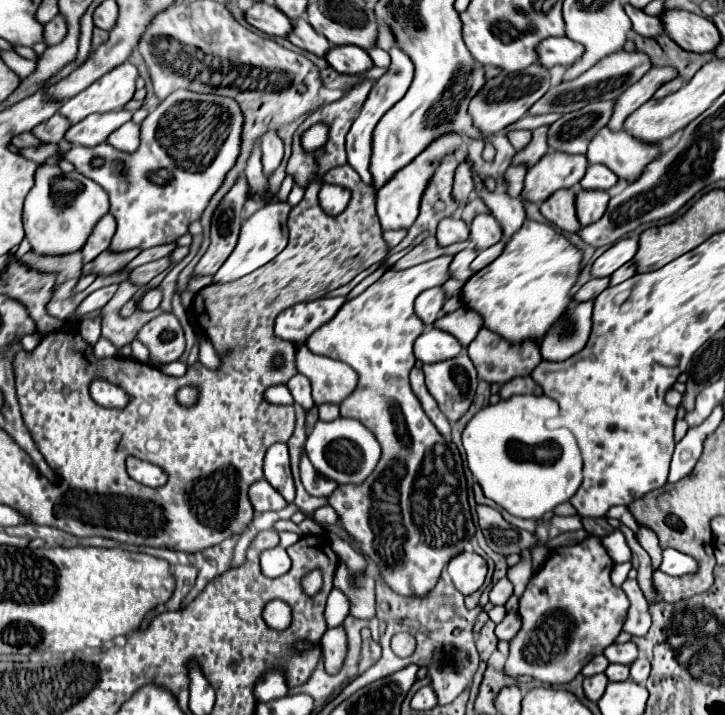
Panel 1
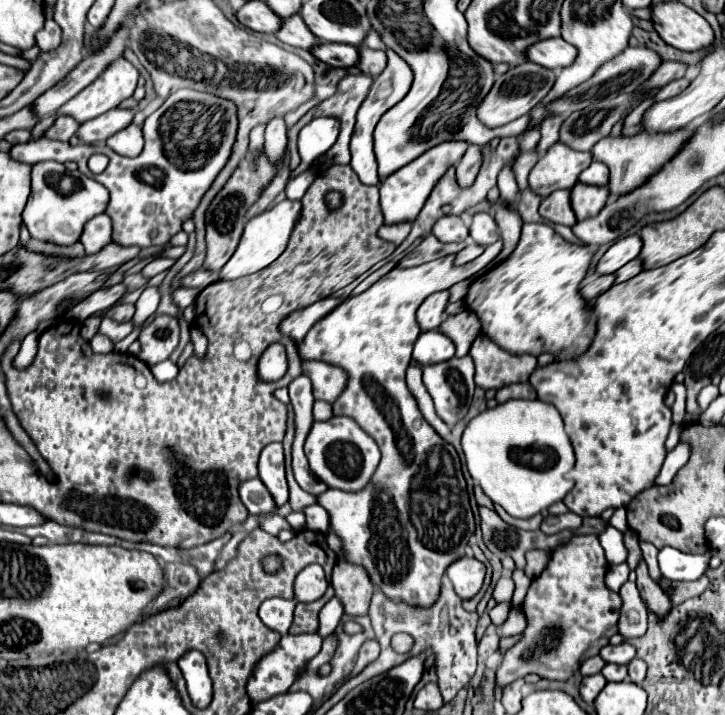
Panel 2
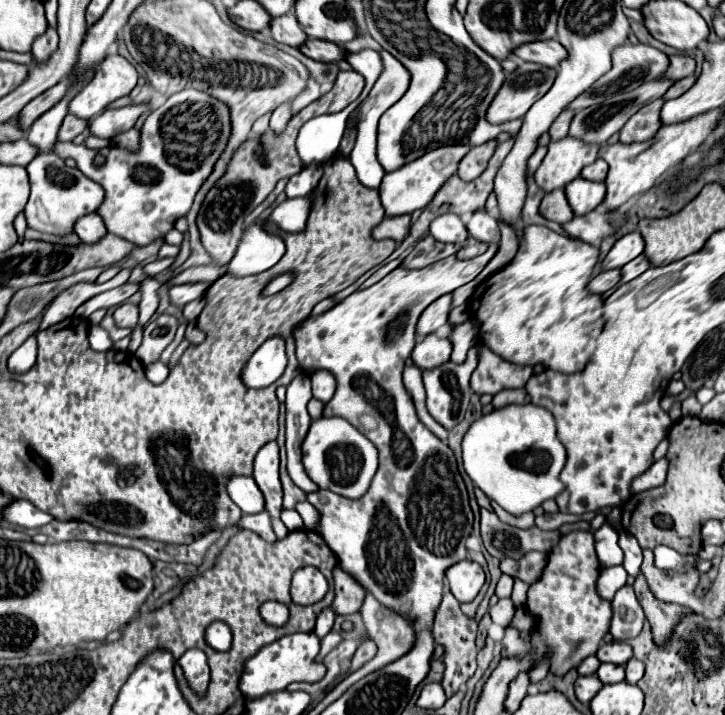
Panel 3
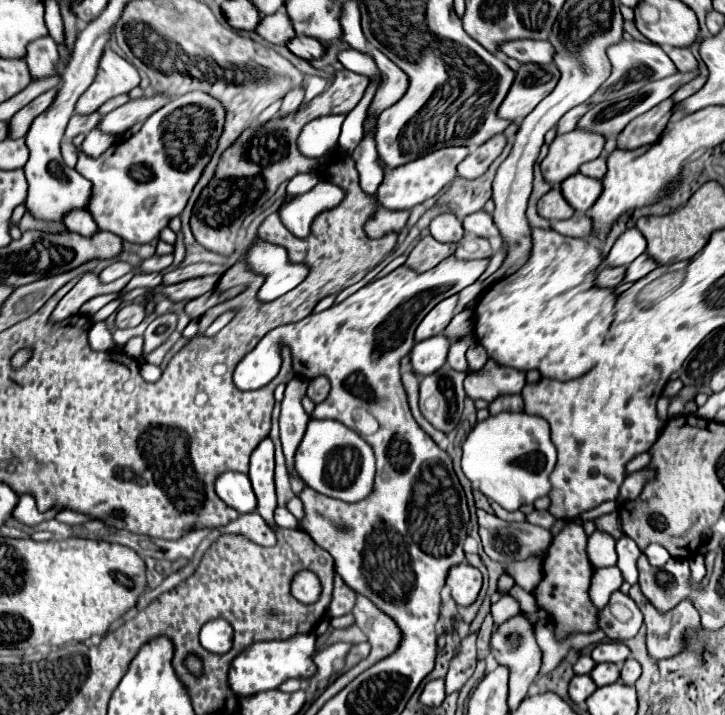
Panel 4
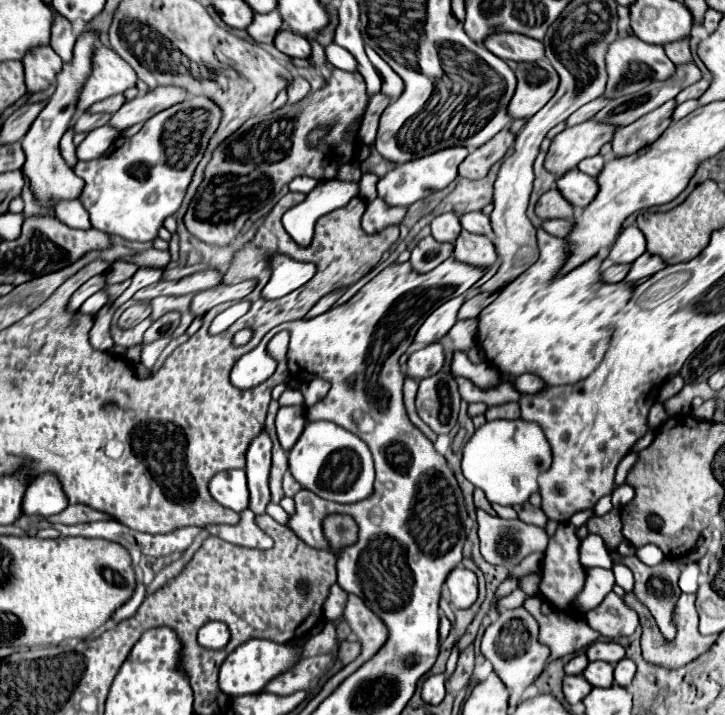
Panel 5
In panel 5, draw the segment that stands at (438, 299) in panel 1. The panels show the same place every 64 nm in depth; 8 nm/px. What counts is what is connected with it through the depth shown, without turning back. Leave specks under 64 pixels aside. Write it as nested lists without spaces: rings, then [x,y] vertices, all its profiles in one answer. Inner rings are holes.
[[[458,296],[458,298],[452,298],[452,300],[444,302],[440,308],[436,308],[426,318],[426,322],[420,326],[412,348],[418,350],[418,348],[424,348],[432,342],[442,340],[448,334],[448,330],[456,324],[456,314],[458,314],[462,304],[464,304],[464,296]]]

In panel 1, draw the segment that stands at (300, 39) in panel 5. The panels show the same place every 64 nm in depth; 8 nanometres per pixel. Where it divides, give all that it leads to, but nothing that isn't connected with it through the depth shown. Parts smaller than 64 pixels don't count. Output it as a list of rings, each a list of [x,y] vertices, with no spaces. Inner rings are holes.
[[[332,46],[324,58],[334,70],[342,74],[358,74],[372,68],[368,54],[356,46]]]

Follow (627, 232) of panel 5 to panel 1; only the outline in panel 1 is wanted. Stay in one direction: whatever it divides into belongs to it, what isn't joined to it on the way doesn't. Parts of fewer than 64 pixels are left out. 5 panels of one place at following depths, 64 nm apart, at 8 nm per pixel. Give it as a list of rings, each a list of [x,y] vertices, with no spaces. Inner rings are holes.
[[[622,238],[614,246],[610,246],[594,264],[592,276],[610,276],[622,264],[630,262],[638,252],[638,238]]]

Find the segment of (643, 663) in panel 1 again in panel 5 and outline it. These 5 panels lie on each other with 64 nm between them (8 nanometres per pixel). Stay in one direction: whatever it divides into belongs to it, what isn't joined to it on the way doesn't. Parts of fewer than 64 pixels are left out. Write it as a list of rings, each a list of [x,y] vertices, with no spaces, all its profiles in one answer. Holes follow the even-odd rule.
[[[622,658],[622,660],[614,666],[614,684],[626,688],[626,686],[630,686],[634,674],[636,674],[636,664],[634,664],[630,658]]]

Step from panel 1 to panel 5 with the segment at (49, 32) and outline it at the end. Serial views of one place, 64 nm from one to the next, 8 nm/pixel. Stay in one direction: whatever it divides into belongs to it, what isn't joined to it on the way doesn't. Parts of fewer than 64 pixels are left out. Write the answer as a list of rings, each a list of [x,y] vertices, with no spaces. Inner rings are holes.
[[[50,46],[34,48],[24,56],[22,62],[24,62],[24,82],[28,94],[46,90],[56,80],[56,74],[62,70],[62,60]]]

